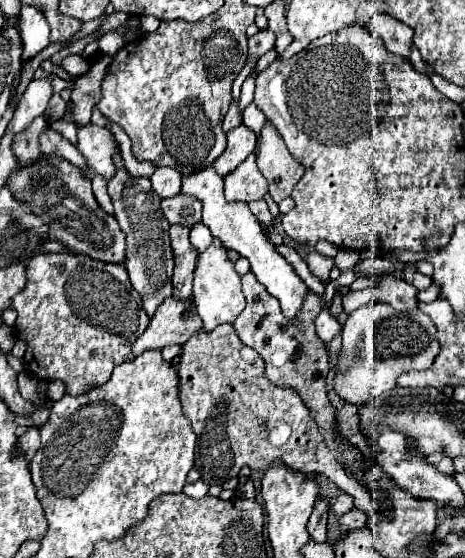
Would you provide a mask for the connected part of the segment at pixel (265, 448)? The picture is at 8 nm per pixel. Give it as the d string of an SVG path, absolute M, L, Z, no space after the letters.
M218 325L214 331L198 331L198 335L190 337L184 345L182 357L178 361L180 373L180 399L188 421L196 433L196 469L202 473L202 481L208 485L222 485L224 481L238 477L240 469L248 465L250 469L268 469L274 463L286 463L302 473L322 473L330 481L334 481L340 489L354 497L356 509L368 513L369 529L378 532L380 515L370 497L370 491L364 489L354 477L350 477L338 463L334 463L334 455L326 451L326 443L322 443L322 435L318 435L318 427L314 427L314 417L308 407L302 403L300 395L290 387L278 387L270 383L264 375L264 361L260 355L244 347L232 325Z

